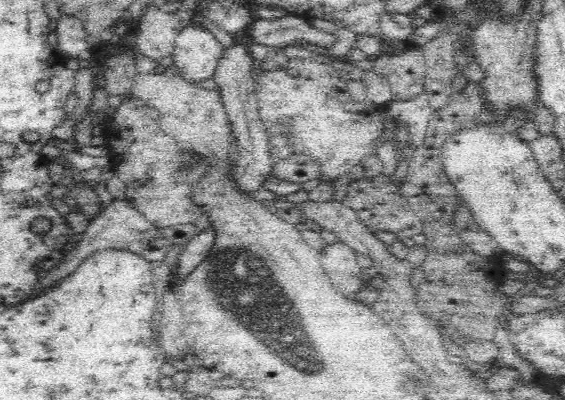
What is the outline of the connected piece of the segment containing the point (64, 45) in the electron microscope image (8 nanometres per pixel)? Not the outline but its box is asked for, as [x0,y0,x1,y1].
[57,16,87,58]

